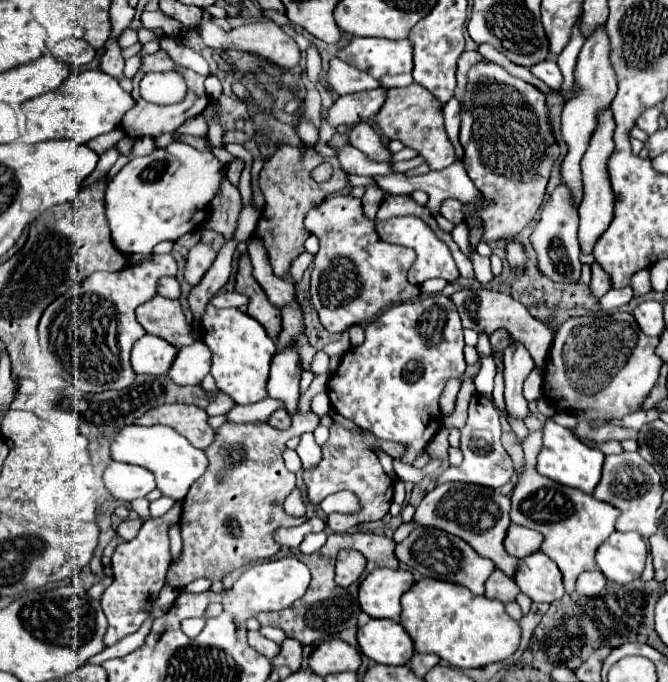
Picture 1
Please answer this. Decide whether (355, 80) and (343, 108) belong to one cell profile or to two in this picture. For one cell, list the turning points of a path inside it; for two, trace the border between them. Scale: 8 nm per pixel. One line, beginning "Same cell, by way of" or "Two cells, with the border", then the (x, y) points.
Two cells, with the border (337, 96), (344, 96), (350, 94), (351, 92), (360, 92), (377, 89), (381, 86)

